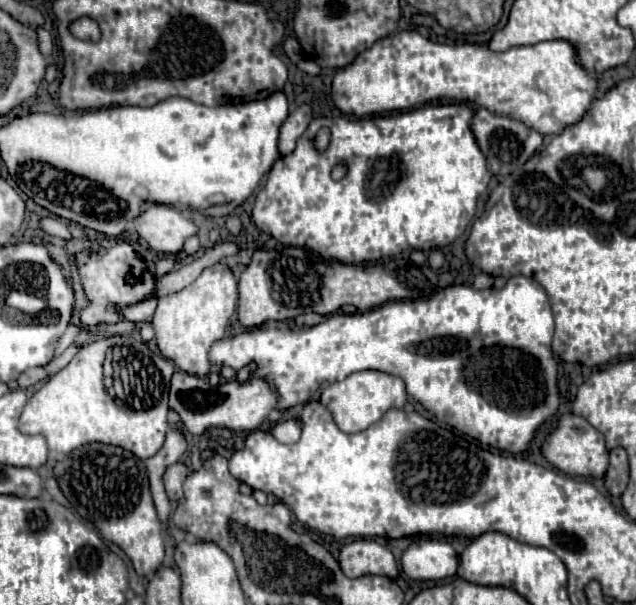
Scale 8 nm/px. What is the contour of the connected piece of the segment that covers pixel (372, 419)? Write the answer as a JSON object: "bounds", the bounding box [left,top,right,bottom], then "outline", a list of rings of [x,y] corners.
{"bounds":[321,370,407,434],"outline":[[[365,370],[351,374],[341,382],[333,382],[325,386],[321,392],[321,402],[333,412],[337,426],[347,434],[353,434],[381,420],[385,412],[393,408],[403,408],[407,402],[407,394],[405,394],[405,382],[401,378],[377,370]]]}

